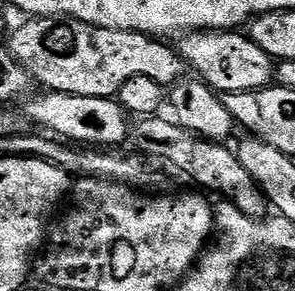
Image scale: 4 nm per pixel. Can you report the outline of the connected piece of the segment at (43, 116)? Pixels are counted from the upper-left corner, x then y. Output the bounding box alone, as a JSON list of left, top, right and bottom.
[25,90,132,149]

